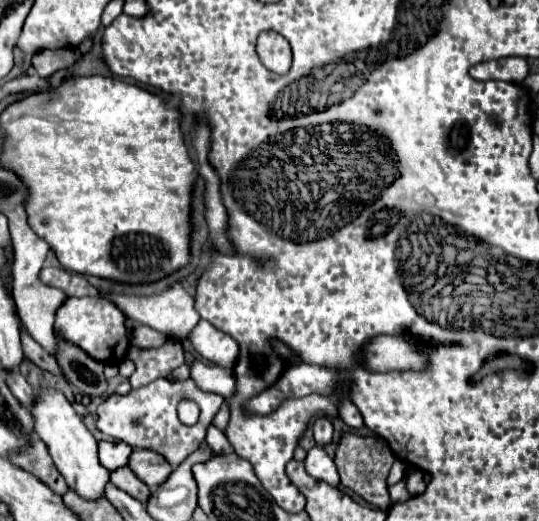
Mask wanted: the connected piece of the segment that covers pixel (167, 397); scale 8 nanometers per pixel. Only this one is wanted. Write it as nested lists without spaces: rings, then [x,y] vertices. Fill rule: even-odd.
[[[157,379],[151,385],[145,385],[145,387],[139,387],[139,389],[131,389],[127,395],[109,395],[107,399],[103,399],[101,405],[97,407],[97,429],[103,431],[109,437],[115,437],[119,441],[129,443],[133,449],[157,451],[159,455],[163,455],[171,463],[171,467],[177,467],[181,461],[185,461],[185,457],[189,457],[195,449],[201,447],[201,443],[205,441],[207,427],[211,425],[211,419],[219,411],[221,405],[223,405],[223,397],[221,395],[202,391],[191,379],[183,381],[183,383],[175,383],[175,381],[169,381],[169,379]],[[183,397],[189,397],[200,408],[199,421],[193,427],[181,425],[181,421],[177,419],[177,403]]]

